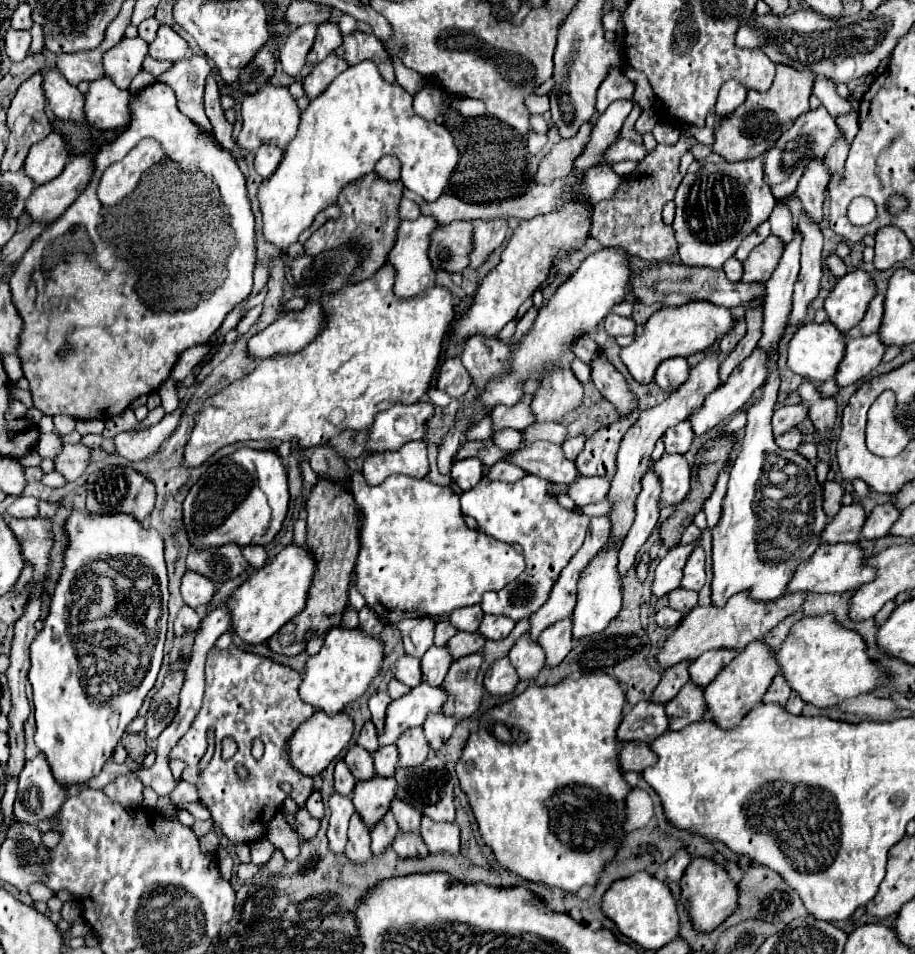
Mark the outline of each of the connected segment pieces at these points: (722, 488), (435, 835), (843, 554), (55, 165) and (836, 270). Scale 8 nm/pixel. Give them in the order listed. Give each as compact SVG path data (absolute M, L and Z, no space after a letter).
M726 466L726 468L718 474L718 480L716 480L716 484L714 484L714 492L712 492L710 498L704 502L704 512L706 512L706 518L708 518L708 528L714 528L716 522L720 520L722 500L724 500L724 494L726 494L728 474L730 474L730 466Z
M422 816L420 834L430 850L430 854L446 852L456 854L460 850L460 828L456 822L432 822L428 816Z
M854 542L854 544L820 544L820 548L810 556L804 564L798 564L786 592L816 592L816 594L826 594L826 592L848 592L854 588L860 588L862 584L874 580L876 572L870 572L870 568L862 568L862 560L866 560L864 550Z
M50 132L44 140L30 148L30 154L24 162L26 176L36 184L46 184L60 176L68 160L66 142L58 132Z
M830 254L830 256L826 258L826 264L828 264L830 272L832 272L836 278L840 278L840 276L846 274L846 264L844 264L842 258L838 258L836 254Z

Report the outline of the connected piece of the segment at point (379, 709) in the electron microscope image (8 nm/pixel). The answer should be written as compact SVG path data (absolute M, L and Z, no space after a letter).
M376 692L376 694L372 694L370 700L368 700L368 708L370 708L370 712L372 712L372 722L374 722L374 726L376 726L378 730L382 730L384 716L386 716L386 708L388 708L390 700L392 700L392 698L388 696L388 692Z

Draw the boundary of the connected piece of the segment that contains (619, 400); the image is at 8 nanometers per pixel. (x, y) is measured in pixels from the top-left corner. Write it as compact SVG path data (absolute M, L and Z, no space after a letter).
M602 350L590 360L590 368L592 382L596 384L600 394L618 408L620 416L628 416L636 410L636 396L628 390L628 384L624 382L622 374L608 362Z

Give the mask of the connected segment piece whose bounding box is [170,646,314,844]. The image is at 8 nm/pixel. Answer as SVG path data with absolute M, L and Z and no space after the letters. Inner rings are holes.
M228 646L226 650L210 650L206 660L206 690L202 710L198 712L190 730L172 748L170 760L186 760L188 766L182 772L182 780L198 786L200 802L206 804L214 824L220 826L232 842L250 844L260 840L286 798L292 798L296 804L304 806L306 798L314 790L312 778L294 772L290 762L284 758L286 740L304 720L314 714L314 708L304 704L298 696L300 682L302 674L296 670L262 656L242 652L236 646ZM208 730L214 730L214 748L210 758L206 758ZM224 738L232 738L238 744L238 750L230 760L222 760L220 756ZM255 739L264 744L264 756L260 760L252 756L252 742ZM236 764L244 764L250 770L250 776L240 778L236 774Z

